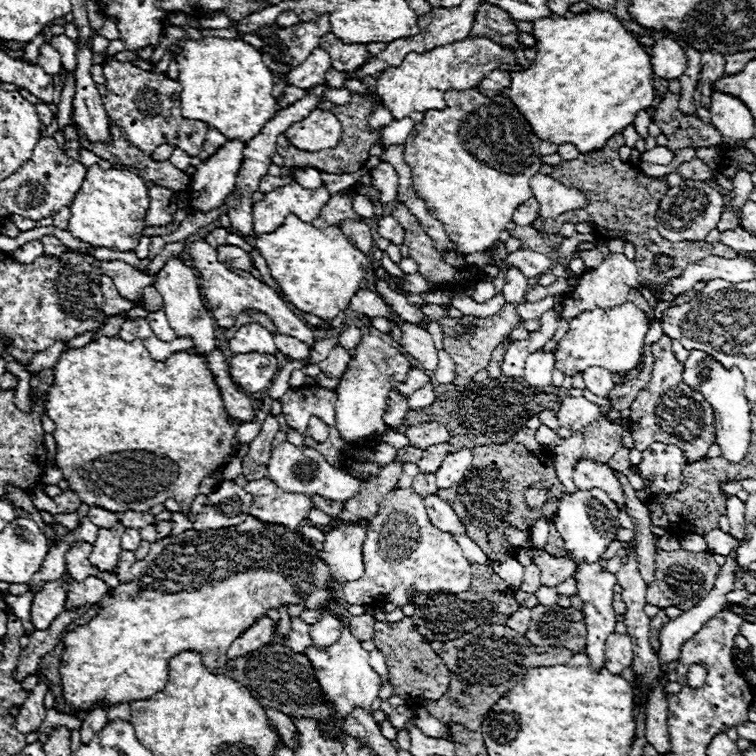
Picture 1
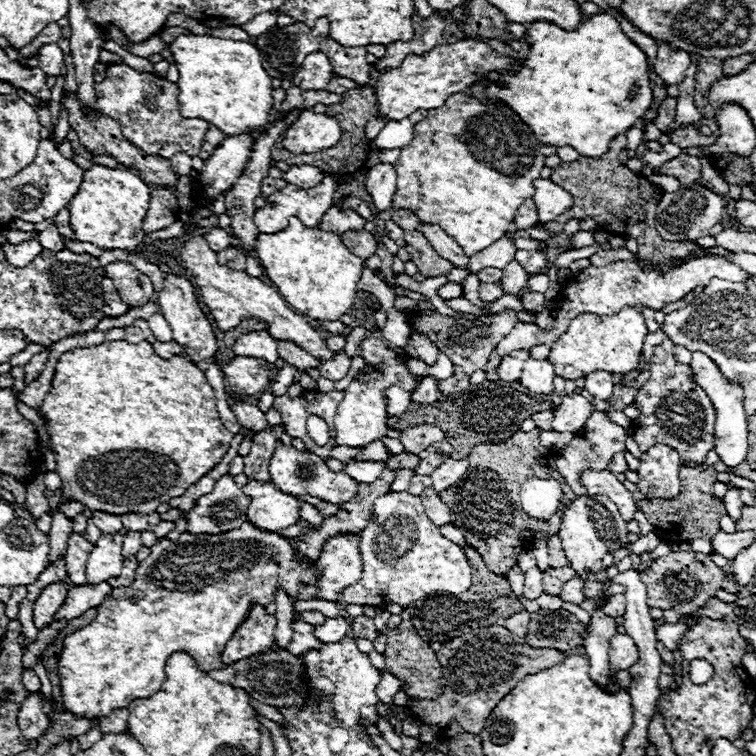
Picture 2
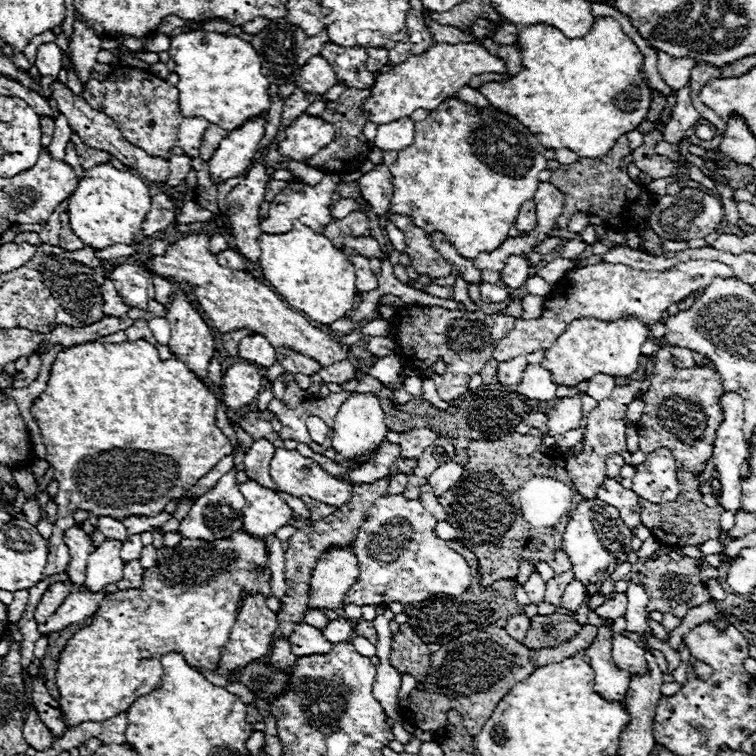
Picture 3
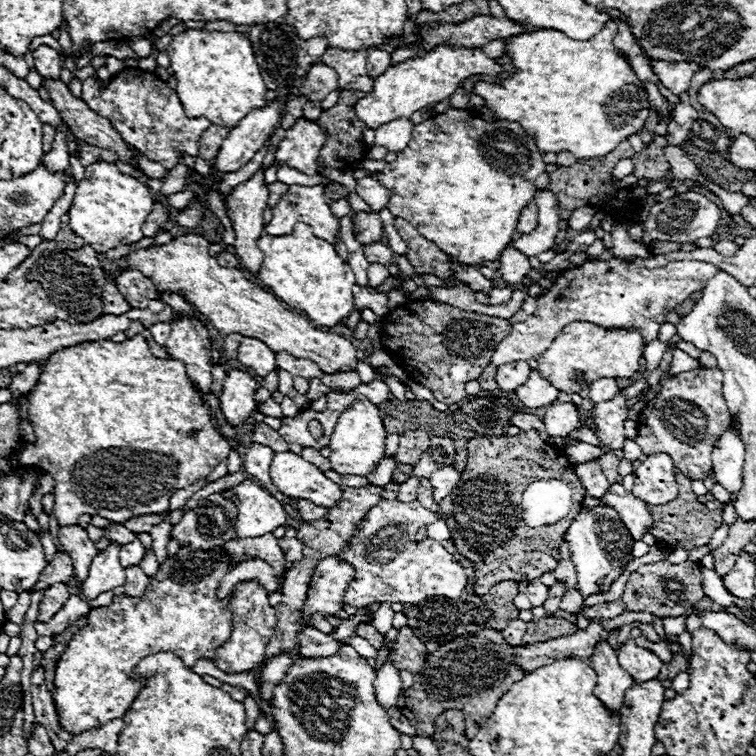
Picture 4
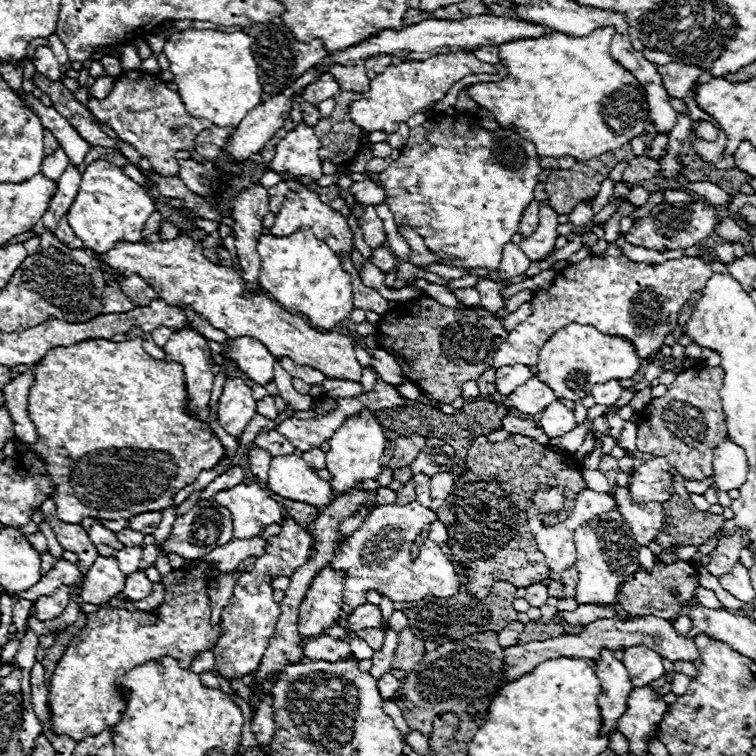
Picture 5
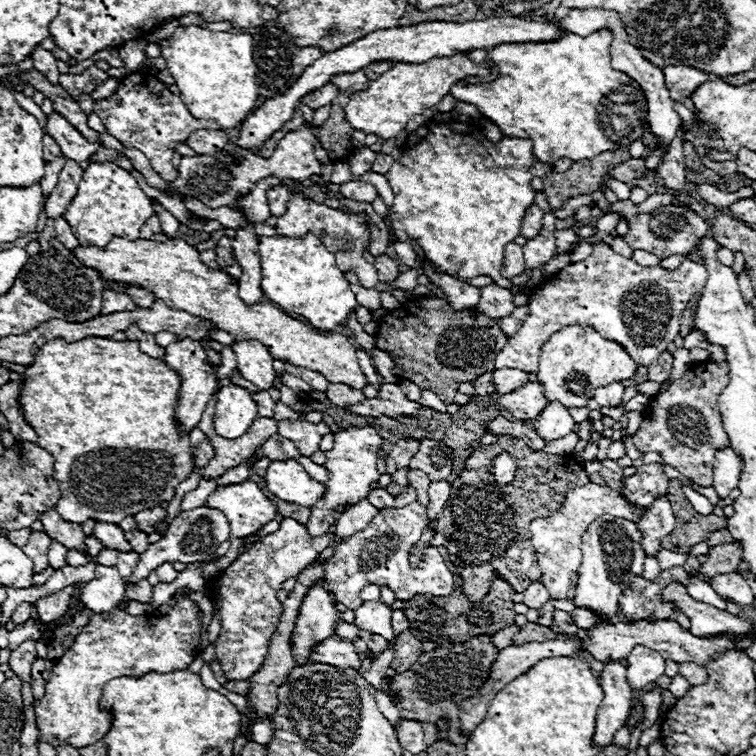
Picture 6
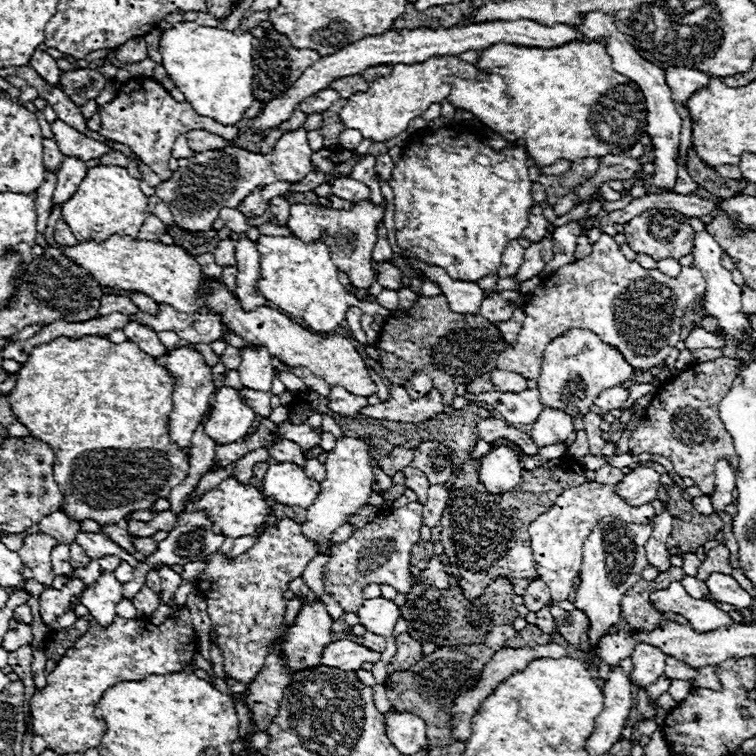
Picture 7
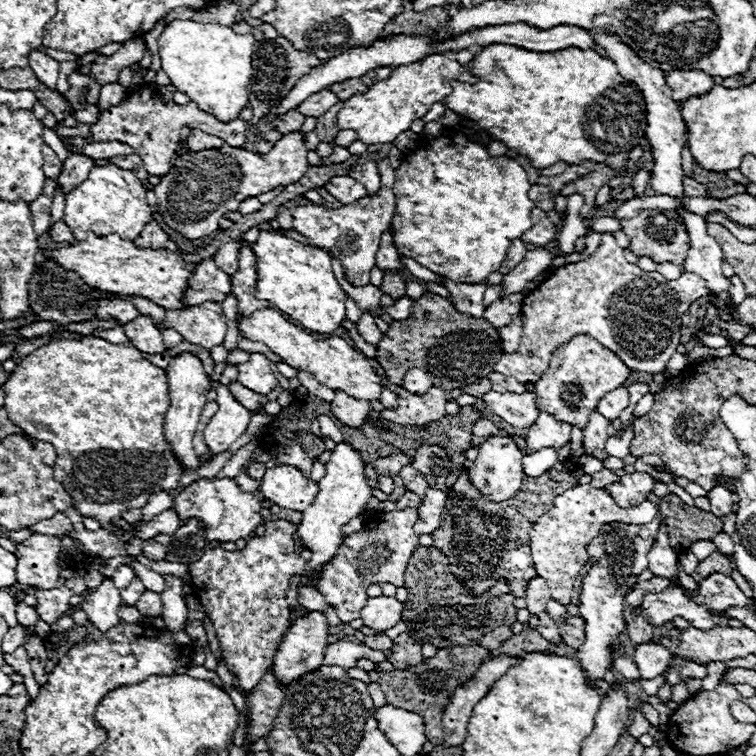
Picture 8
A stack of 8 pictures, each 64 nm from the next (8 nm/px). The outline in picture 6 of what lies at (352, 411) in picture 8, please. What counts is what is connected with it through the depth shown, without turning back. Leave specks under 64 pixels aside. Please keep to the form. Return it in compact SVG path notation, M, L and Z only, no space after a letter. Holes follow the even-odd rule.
M328 384L326 392L328 400L340 408L344 408L346 404L356 404L358 400L364 400L364 394L362 390L356 390L356 388L350 388L348 384Z

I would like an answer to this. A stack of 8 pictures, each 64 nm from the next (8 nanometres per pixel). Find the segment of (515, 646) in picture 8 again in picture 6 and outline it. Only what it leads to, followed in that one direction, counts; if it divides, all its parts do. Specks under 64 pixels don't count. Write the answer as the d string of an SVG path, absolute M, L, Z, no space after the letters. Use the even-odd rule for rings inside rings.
M528 622L528 624L518 632L518 636L514 636L514 644L526 644L526 640L552 640L554 636L558 636L558 632L556 632L554 628Z

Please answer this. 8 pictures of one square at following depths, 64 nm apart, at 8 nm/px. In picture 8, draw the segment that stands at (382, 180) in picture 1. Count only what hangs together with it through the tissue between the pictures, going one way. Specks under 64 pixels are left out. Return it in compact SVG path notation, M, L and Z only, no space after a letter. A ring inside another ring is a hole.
M332 176L324 184L324 188L336 200L340 200L342 204L350 204L350 202L354 202L354 200L358 200L358 198L362 198L362 196L368 194L368 190L360 182L356 182L354 178L350 178L350 176Z

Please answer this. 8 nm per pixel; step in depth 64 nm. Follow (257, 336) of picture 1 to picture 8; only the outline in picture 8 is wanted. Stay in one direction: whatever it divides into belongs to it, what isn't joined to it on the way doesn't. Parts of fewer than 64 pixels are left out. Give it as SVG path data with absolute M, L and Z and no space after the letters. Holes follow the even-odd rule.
M252 352L250 358L238 366L238 382L254 392L270 394L274 390L274 386L278 384L270 364L272 362L264 354Z

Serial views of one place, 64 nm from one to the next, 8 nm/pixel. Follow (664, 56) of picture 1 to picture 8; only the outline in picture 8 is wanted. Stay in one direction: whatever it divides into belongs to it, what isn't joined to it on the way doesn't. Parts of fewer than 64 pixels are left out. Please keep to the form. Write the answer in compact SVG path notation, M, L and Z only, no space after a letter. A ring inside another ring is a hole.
M670 70L666 72L666 84L670 84L676 102L684 102L690 96L702 96L714 86L714 78L698 70Z

